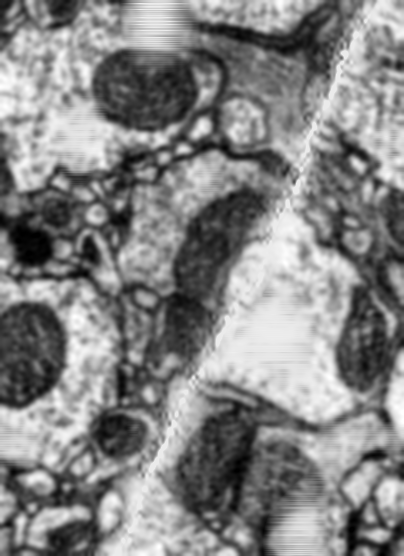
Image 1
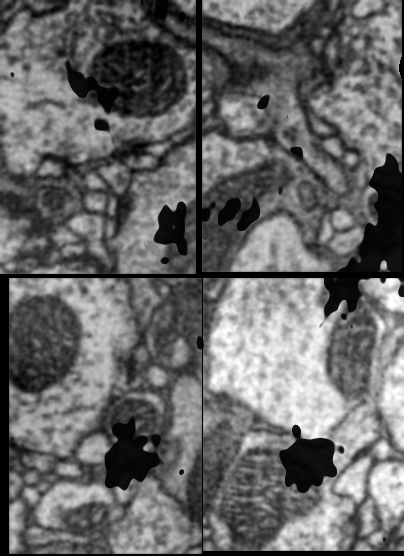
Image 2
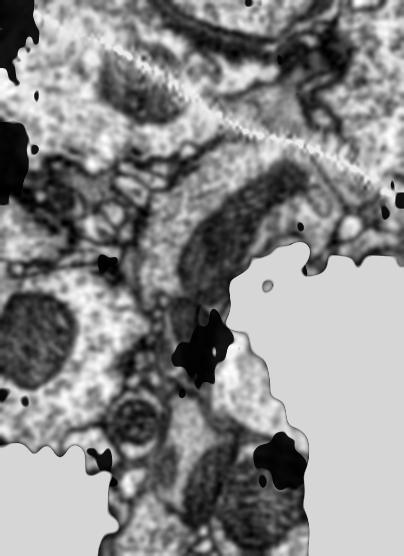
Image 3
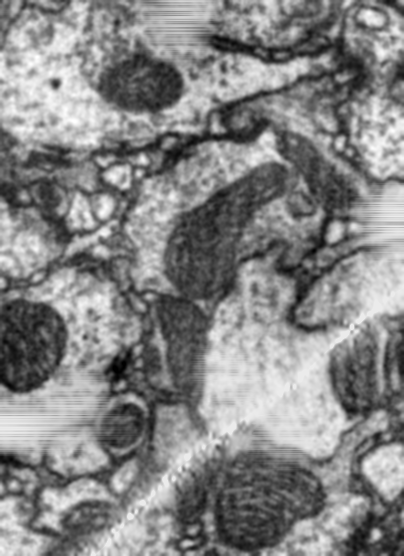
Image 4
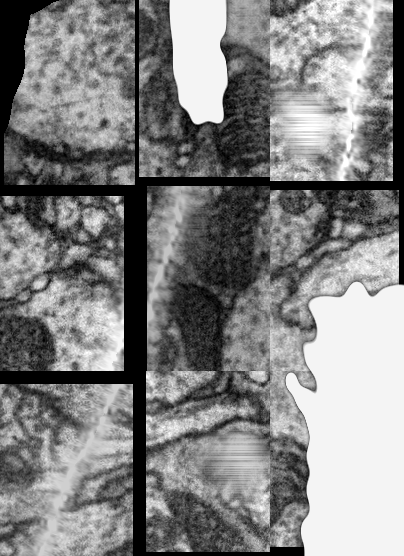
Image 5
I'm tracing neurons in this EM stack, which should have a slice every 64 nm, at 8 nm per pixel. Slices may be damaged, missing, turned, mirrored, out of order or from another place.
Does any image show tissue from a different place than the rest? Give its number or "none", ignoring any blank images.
none

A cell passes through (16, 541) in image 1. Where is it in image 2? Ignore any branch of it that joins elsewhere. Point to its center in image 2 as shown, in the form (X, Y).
(31, 494)

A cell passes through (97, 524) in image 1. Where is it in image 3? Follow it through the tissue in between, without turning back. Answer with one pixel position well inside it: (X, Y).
(131, 483)

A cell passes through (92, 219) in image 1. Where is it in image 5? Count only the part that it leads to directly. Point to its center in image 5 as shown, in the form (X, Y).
(94, 220)

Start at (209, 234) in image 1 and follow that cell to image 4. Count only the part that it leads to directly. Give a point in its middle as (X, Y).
(215, 204)

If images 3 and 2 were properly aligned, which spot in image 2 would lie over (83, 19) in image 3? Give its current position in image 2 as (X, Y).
(93, 22)

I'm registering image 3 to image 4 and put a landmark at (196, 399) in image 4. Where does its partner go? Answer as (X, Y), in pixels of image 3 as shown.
(205, 399)

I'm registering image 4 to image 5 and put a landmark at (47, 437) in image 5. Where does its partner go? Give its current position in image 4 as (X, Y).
(181, 49)

